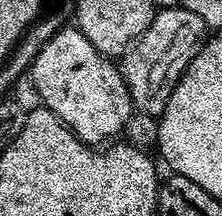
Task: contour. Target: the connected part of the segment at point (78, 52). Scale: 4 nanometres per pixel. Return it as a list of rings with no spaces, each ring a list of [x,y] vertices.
[[[77,26],[63,27],[56,37],[52,37],[52,41],[48,41],[48,45],[44,45],[44,49],[40,49],[32,64],[33,75],[34,87],[42,98],[39,99],[41,106],[56,113],[58,120],[83,143],[105,144],[115,138],[113,135],[117,131],[119,134],[125,128],[132,104],[122,74],[107,56],[100,54],[92,41],[88,41],[88,37],[84,37]]]

